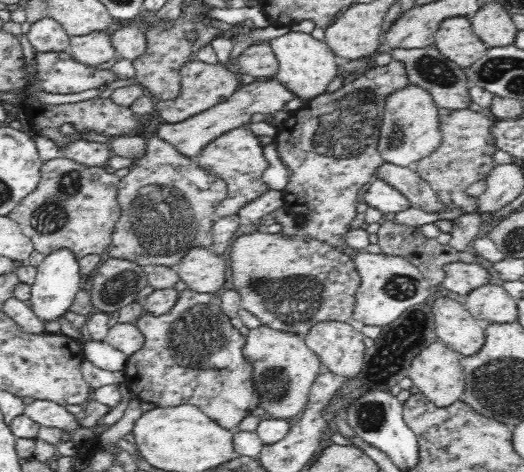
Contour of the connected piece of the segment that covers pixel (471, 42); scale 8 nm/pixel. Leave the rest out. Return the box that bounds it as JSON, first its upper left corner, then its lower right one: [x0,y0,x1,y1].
[435,16,487,68]

